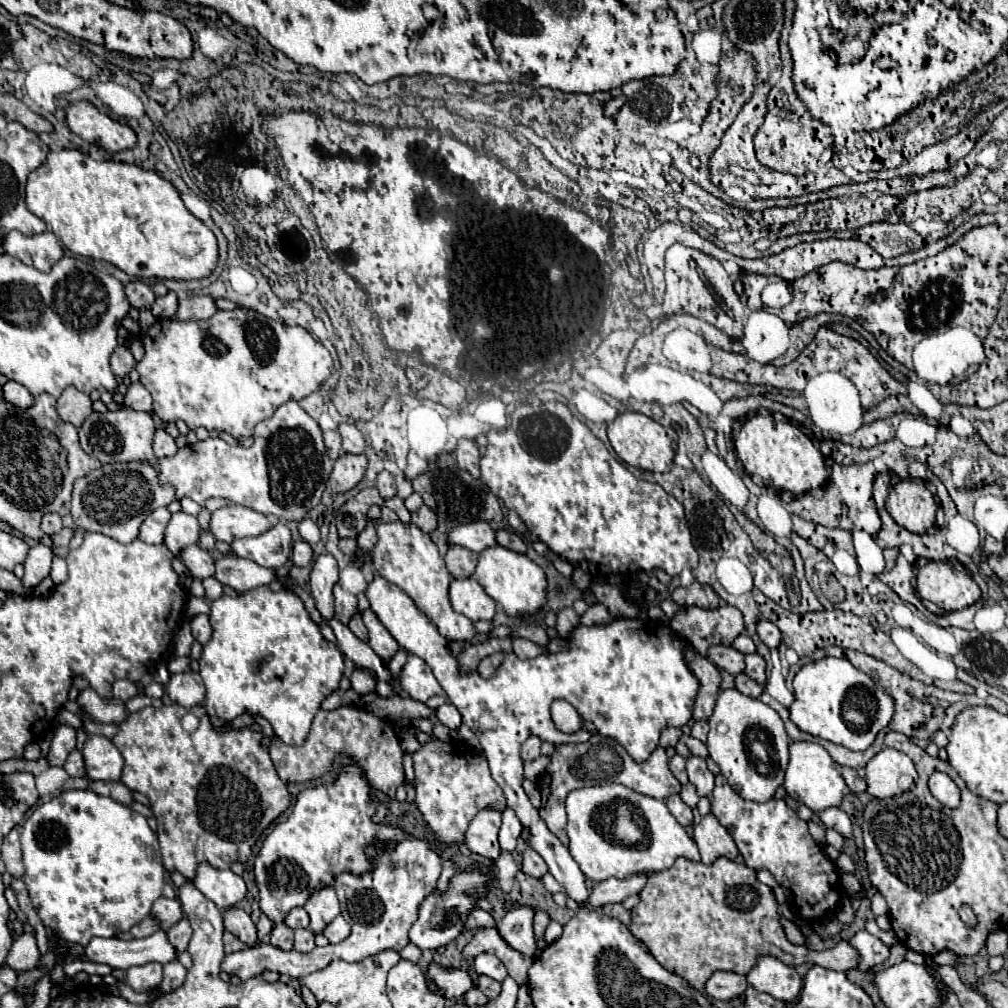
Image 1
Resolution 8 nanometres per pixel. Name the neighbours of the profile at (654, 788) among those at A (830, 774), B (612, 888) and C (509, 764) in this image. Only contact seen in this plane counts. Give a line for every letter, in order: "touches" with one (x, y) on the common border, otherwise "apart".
A: apart
B: apart
C: touches (624, 748)

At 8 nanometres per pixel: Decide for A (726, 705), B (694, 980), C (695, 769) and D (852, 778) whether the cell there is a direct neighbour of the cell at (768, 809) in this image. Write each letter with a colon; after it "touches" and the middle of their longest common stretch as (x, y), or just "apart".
A: touches (740, 795)
B: touches (747, 865)
C: touches (712, 788)
D: apart

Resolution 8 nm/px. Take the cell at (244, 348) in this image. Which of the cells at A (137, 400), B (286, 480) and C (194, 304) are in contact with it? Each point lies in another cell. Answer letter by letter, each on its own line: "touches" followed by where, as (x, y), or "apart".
A: touches (149, 392)
B: touches (273, 413)
C: touches (196, 319)

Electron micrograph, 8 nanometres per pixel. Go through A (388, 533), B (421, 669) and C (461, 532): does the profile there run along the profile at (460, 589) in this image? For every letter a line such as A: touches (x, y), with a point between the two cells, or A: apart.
A: touches (452, 604)
B: apart
C: apart

